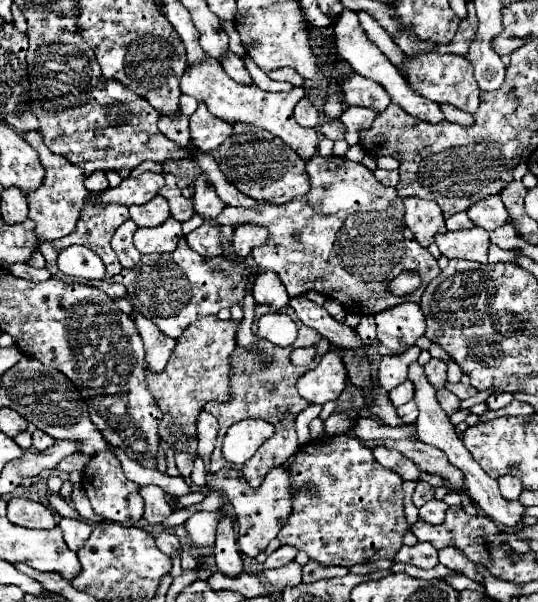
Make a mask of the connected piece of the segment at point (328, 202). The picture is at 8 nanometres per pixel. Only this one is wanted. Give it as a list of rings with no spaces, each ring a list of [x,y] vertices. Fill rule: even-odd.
[[[314,155],[306,161],[306,173],[310,175],[310,191],[300,199],[292,199],[284,205],[270,205],[260,201],[256,209],[236,209],[224,207],[224,211],[216,217],[218,225],[238,227],[244,223],[262,225],[268,229],[268,239],[264,245],[252,249],[256,271],[274,271],[290,297],[308,293],[310,289],[320,291],[328,299],[340,301],[354,315],[376,315],[384,309],[400,305],[404,301],[420,303],[420,297],[426,285],[440,275],[440,267],[428,249],[416,243],[412,231],[406,231],[404,223],[404,205],[396,195],[396,189],[384,187],[370,169],[362,163],[348,161],[346,157],[320,157]],[[404,271],[424,271],[422,283],[414,293],[408,295],[392,295],[386,285],[396,279]]]

